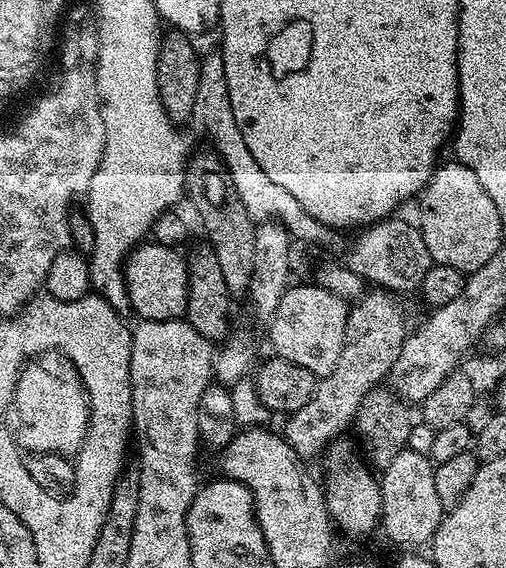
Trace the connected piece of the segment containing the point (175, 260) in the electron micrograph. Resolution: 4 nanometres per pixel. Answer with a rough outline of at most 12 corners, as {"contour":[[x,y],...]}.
{"contour":[[156,241],[124,260],[125,293],[141,319],[179,319],[189,265]]}

